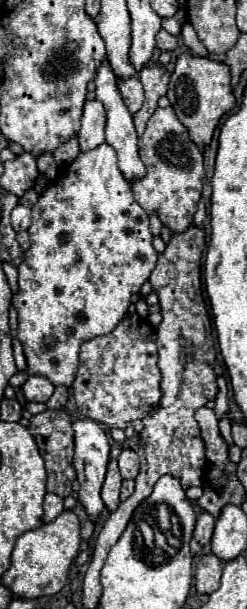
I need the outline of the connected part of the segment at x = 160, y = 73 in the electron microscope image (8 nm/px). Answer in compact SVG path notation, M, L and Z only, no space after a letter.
M146 67L140 71L140 81L144 85L144 105L140 111L136 111L136 115L132 115L134 119L134 127L136 133L142 135L144 133L144 125L148 121L148 117L152 115L152 111L156 111L156 101L166 95L168 91L168 81L170 81L170 73L164 67Z

